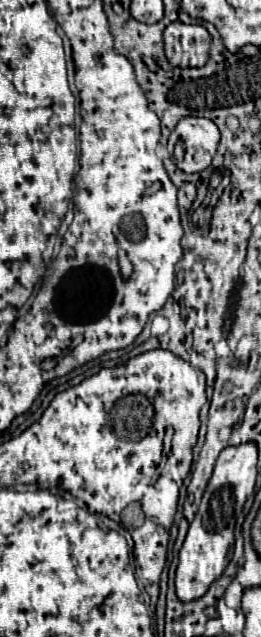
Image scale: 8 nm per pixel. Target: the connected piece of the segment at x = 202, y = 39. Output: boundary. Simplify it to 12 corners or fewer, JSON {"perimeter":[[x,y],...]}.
{"perimeter":[[200,24],[164,30],[166,58],[178,68],[202,68],[210,34]]}

